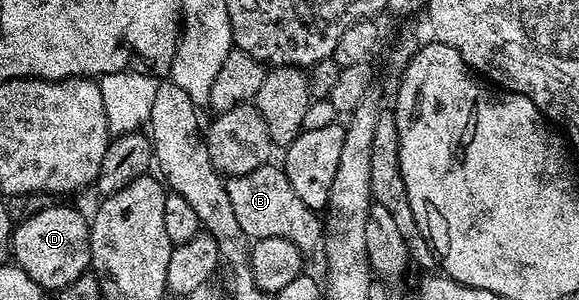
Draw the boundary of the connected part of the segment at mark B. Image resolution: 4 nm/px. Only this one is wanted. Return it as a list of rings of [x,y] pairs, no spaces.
[[[274,164],[262,165],[246,175],[229,177],[226,182],[228,196],[235,210],[236,222],[247,238],[263,240],[265,236],[284,236],[300,250],[310,248],[324,236],[324,224],[319,213],[304,206],[297,197],[285,171]]]

